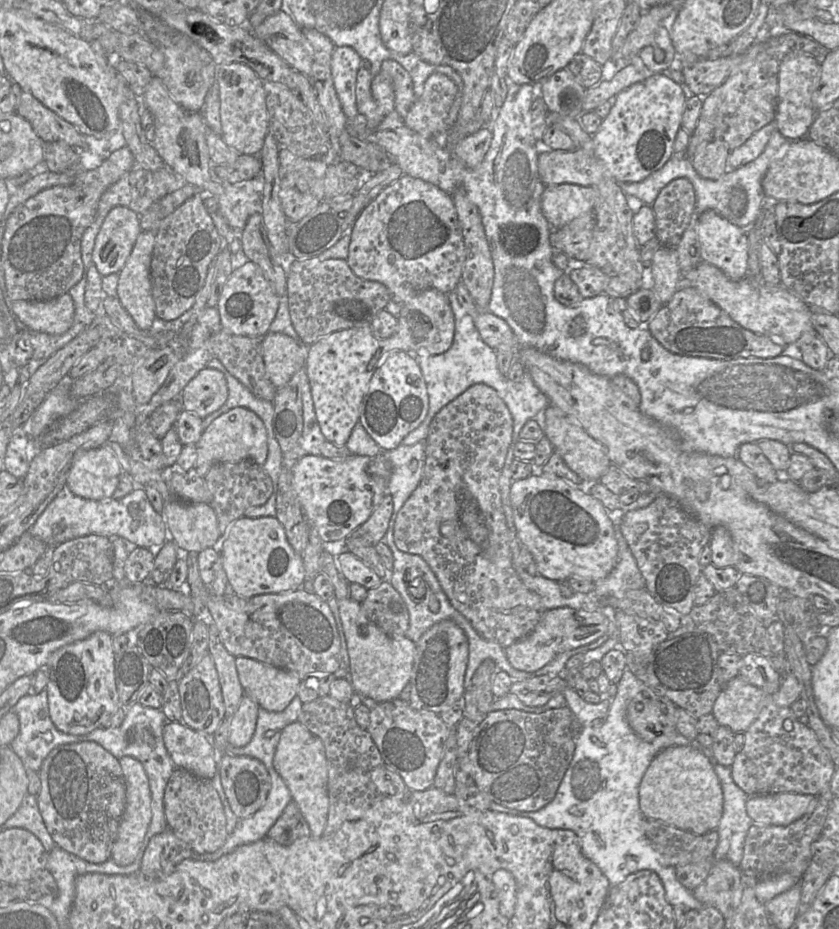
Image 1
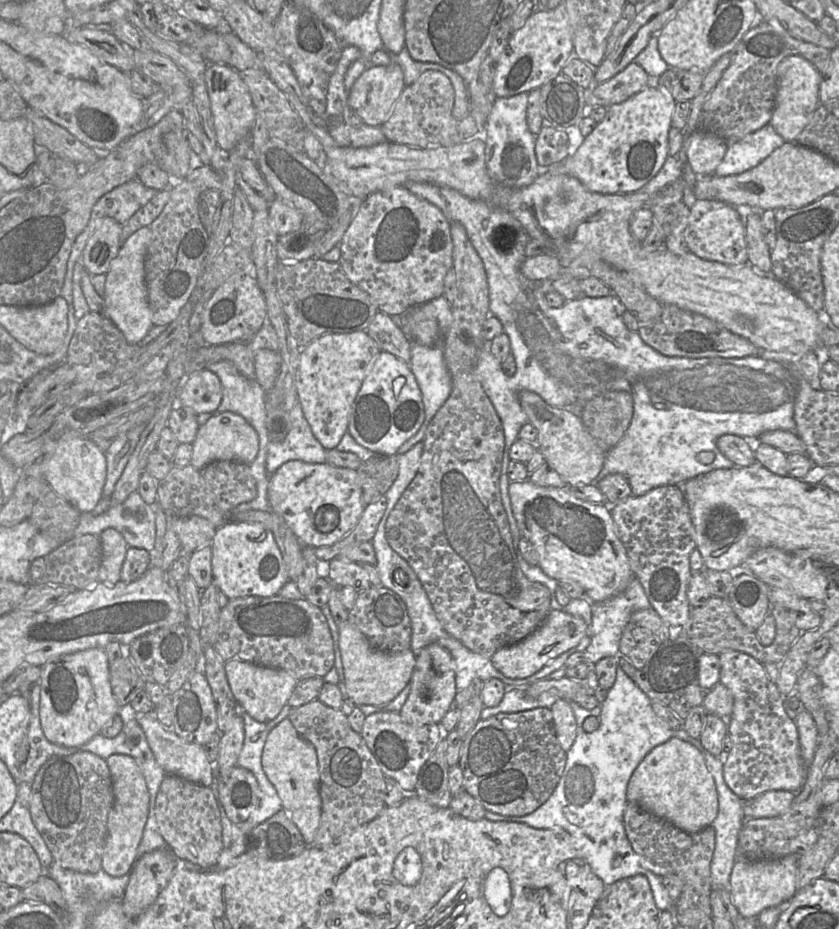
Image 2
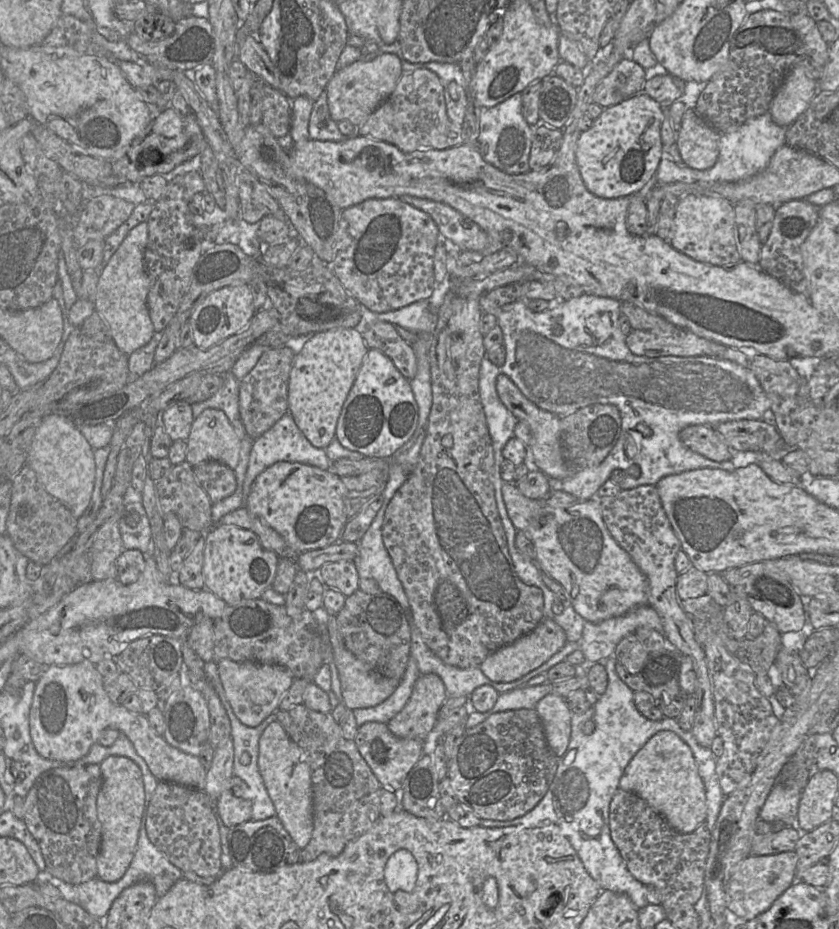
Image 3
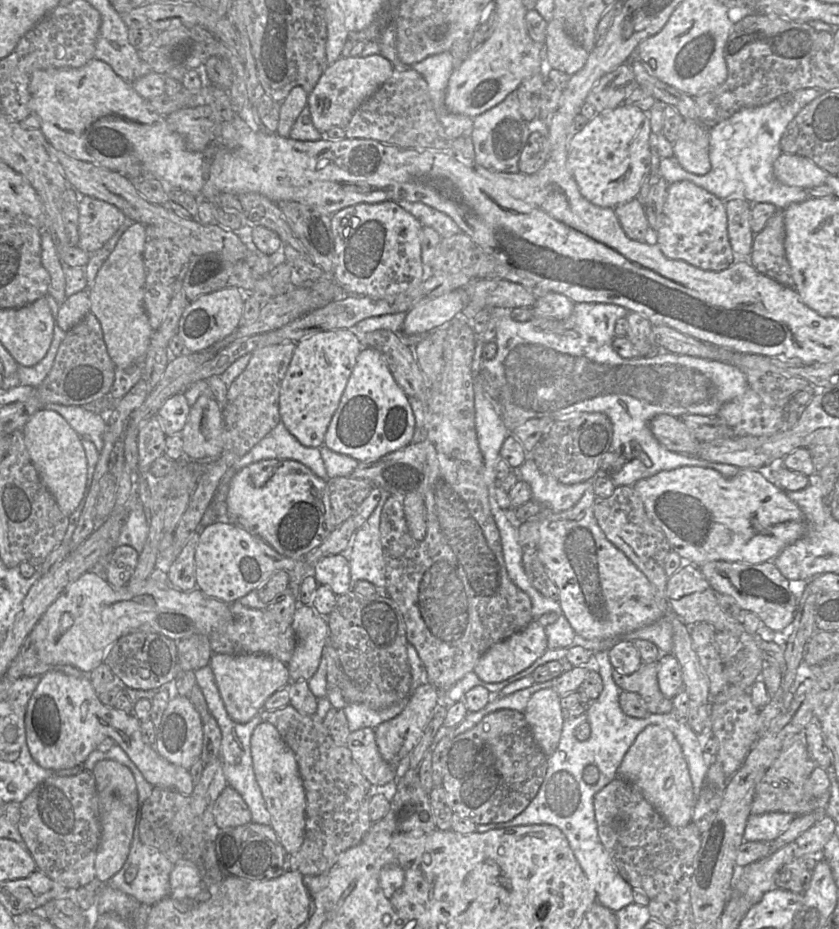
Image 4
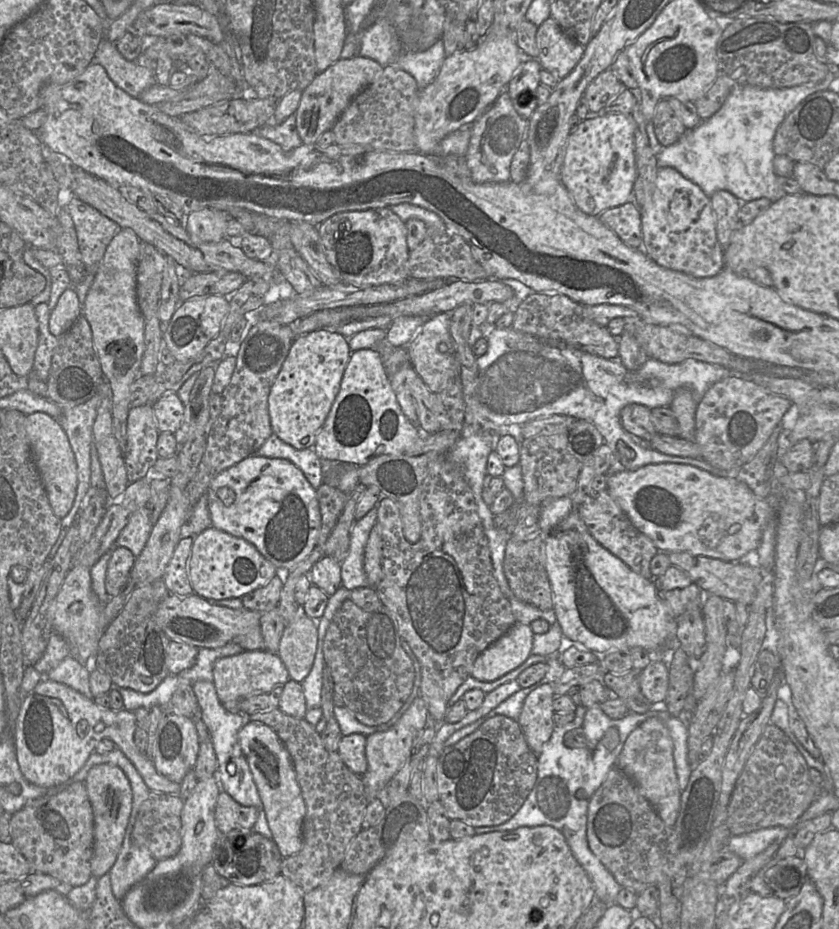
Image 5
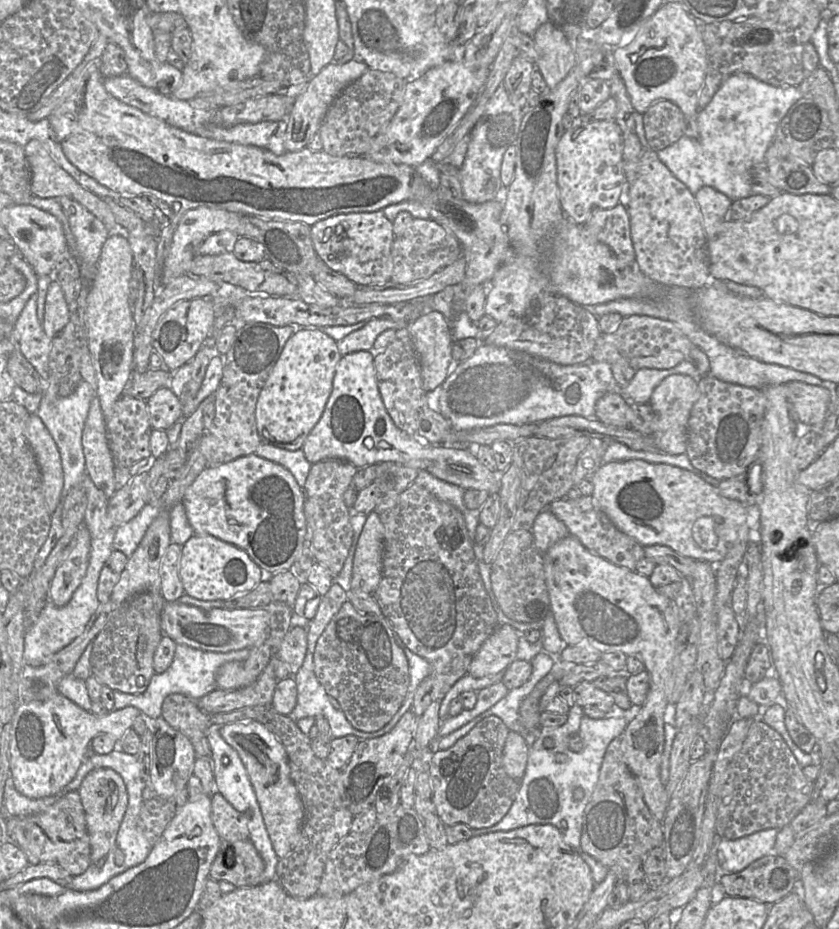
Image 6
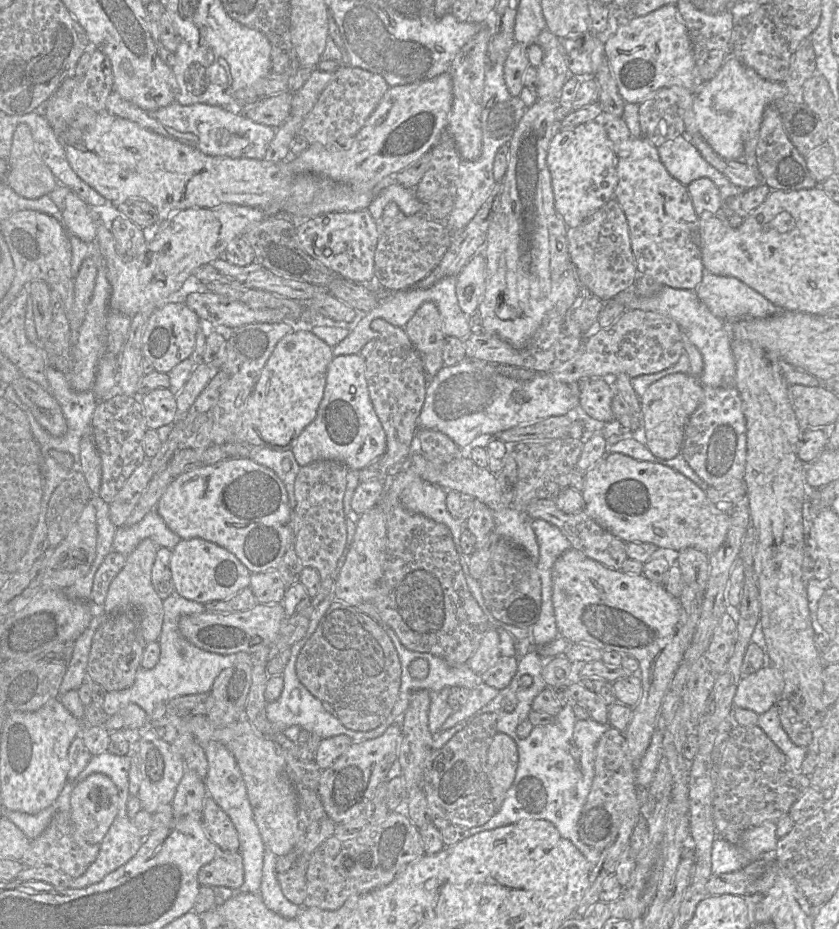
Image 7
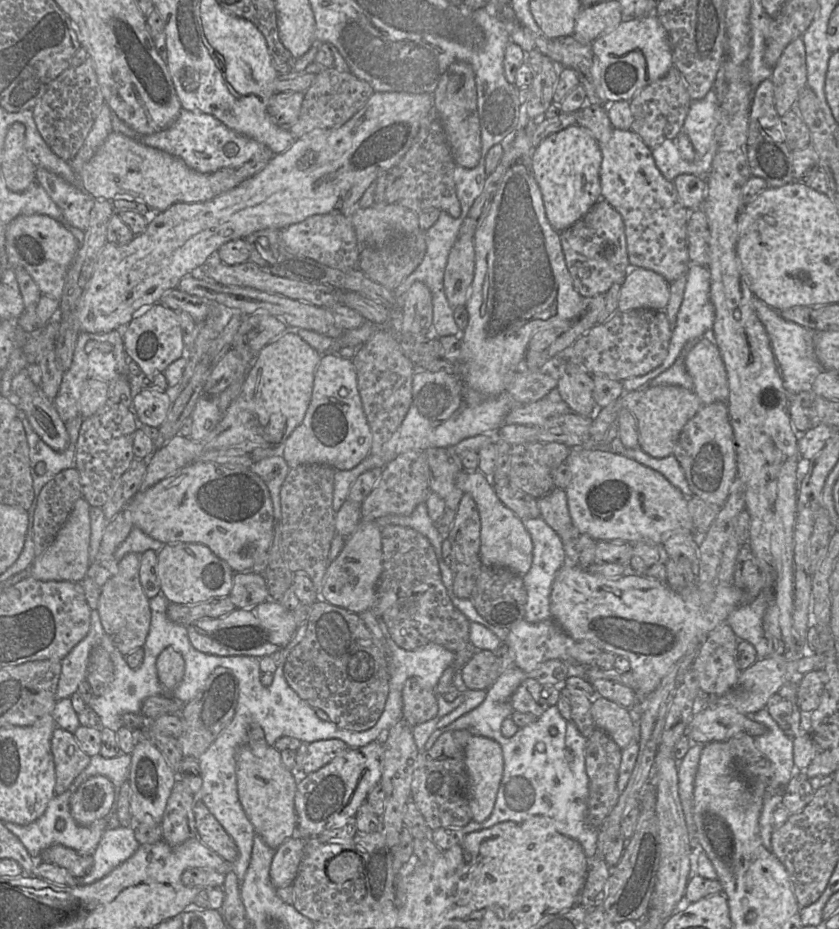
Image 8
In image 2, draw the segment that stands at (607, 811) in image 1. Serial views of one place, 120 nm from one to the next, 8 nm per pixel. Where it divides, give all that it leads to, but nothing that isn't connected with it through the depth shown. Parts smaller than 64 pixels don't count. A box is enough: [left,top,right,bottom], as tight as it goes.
[510,666,703,911]

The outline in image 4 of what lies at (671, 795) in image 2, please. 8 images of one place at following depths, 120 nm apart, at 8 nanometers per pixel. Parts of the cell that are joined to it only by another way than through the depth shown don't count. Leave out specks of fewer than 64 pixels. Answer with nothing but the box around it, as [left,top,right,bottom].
[617,725,696,826]

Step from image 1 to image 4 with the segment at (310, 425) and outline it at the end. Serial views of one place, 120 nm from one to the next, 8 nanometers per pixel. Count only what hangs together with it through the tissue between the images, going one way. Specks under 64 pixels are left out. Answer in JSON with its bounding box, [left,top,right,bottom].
[232,421,329,480]

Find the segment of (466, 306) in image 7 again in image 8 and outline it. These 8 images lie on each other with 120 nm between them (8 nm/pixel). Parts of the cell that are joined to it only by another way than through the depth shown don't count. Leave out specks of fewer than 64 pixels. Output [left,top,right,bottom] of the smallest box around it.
[443,238,474,307]

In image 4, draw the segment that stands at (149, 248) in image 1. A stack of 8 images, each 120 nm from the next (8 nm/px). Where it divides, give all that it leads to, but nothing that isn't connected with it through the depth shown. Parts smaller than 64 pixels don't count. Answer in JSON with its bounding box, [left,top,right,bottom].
[89,222,153,369]

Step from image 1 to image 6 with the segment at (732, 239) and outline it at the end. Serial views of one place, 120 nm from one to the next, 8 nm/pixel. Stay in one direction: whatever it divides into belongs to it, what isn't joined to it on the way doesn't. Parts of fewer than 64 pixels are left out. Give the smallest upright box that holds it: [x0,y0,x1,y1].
[627,148,711,290]

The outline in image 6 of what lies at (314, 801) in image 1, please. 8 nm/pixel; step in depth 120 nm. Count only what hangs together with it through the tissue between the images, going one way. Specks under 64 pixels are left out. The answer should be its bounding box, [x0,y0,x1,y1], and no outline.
[220,720,304,859]

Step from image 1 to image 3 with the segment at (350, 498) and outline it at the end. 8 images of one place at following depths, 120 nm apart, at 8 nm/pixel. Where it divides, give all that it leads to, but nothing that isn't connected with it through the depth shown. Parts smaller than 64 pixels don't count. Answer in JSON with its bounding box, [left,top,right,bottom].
[245,461,348,552]

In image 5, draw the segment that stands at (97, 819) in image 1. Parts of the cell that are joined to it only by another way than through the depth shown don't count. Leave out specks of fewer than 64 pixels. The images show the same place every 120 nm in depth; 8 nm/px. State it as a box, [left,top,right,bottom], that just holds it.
[9,781,94,887]

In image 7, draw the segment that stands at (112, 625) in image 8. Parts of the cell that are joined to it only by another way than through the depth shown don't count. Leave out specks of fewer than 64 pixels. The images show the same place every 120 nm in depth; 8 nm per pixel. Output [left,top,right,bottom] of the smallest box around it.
[102,538,163,644]

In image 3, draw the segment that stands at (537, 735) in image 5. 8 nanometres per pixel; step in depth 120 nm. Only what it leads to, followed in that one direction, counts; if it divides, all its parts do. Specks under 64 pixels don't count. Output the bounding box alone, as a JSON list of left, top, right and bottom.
[535,693,572,757]

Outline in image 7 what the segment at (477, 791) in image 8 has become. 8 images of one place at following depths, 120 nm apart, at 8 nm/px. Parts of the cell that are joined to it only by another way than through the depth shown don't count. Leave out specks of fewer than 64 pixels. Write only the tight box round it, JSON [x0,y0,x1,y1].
[487,733,518,811]

